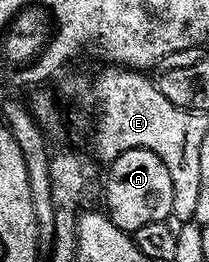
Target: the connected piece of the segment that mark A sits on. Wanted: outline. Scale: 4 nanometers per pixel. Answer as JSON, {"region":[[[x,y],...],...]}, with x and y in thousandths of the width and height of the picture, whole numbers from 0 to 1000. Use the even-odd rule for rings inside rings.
{"region":[[[627,565],[531,615],[512,641],[517,706],[498,718],[498,763],[517,775],[507,821],[589,885],[646,893],[660,863],[699,863],[699,847],[799,844],[823,824],[833,695],[756,588],[694,565]]]}

